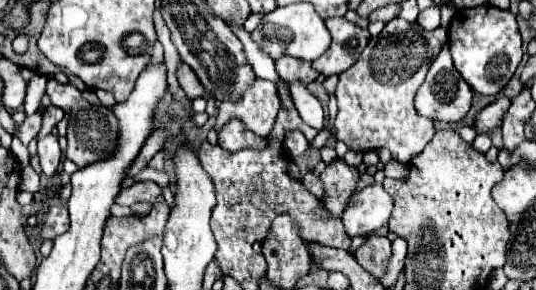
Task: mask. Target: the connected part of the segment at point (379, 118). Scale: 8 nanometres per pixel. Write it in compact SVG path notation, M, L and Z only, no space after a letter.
M392 19L380 35L370 37L358 61L344 73L336 87L338 117L334 125L334 139L344 141L352 151L390 149L400 163L410 163L434 137L434 123L414 111L414 95L422 85L440 45L446 41L446 29L426 31L418 23Z

